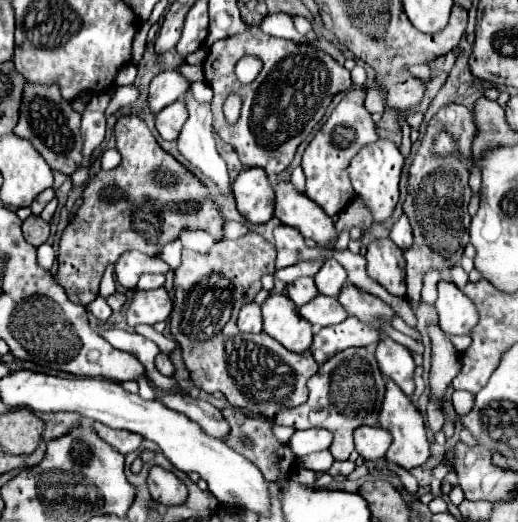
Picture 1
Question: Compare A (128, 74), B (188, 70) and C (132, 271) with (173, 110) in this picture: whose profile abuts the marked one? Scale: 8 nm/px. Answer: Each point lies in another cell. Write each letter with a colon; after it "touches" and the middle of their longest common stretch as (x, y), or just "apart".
A: apart
B: apart
C: apart

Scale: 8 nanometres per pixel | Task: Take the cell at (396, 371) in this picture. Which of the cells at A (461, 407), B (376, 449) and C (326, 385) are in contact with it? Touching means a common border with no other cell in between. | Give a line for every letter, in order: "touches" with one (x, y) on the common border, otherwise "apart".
A: apart
B: apart
C: touches (378, 363)

